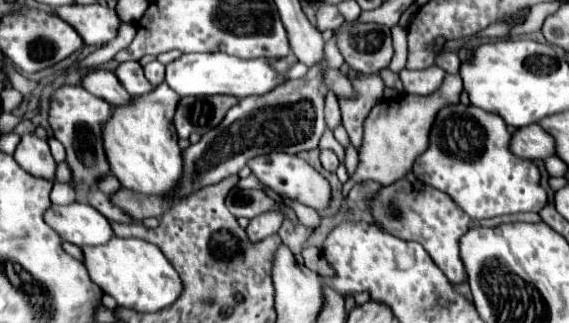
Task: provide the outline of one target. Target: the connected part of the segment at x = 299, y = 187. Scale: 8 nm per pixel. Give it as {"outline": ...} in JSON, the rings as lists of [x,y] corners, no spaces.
{"outline":[[[271,153],[271,155],[259,155],[255,159],[249,159],[247,167],[251,169],[251,173],[267,187],[271,187],[275,193],[279,195],[287,195],[295,201],[301,201],[307,207],[313,207],[317,211],[325,209],[329,205],[331,199],[331,189],[329,183],[311,167],[307,165],[303,159],[299,159],[297,155],[287,155],[287,153]]]}

